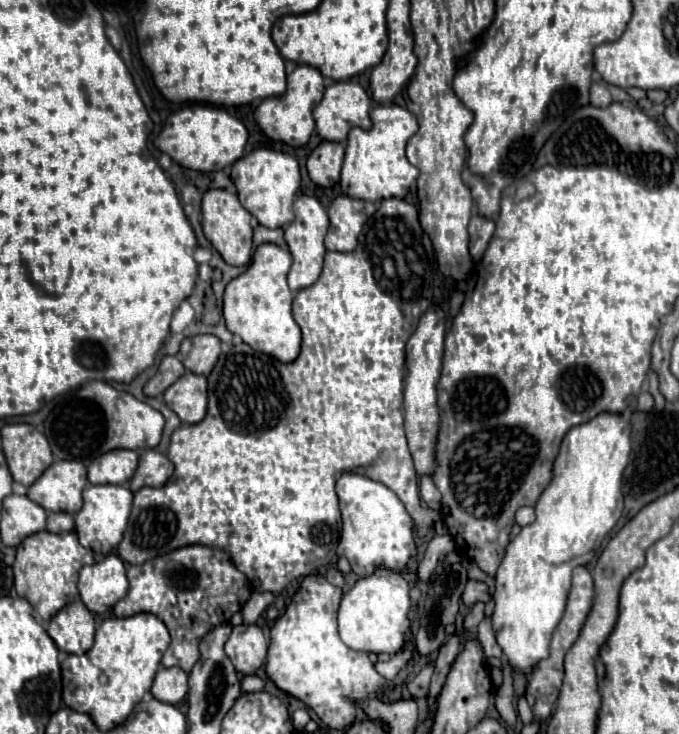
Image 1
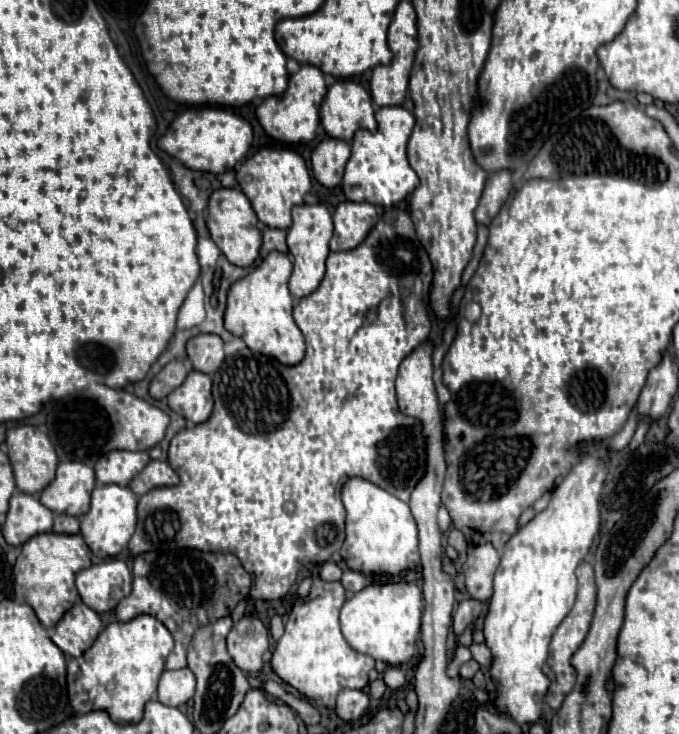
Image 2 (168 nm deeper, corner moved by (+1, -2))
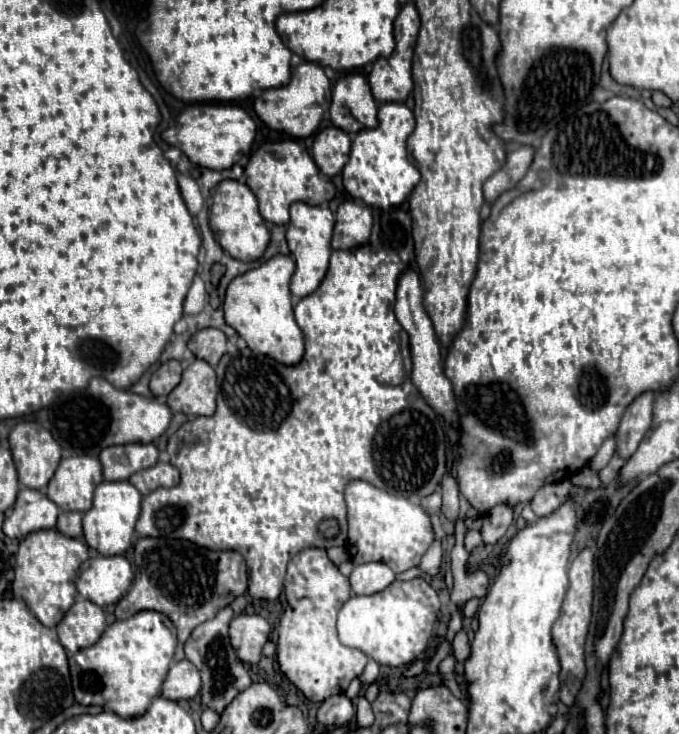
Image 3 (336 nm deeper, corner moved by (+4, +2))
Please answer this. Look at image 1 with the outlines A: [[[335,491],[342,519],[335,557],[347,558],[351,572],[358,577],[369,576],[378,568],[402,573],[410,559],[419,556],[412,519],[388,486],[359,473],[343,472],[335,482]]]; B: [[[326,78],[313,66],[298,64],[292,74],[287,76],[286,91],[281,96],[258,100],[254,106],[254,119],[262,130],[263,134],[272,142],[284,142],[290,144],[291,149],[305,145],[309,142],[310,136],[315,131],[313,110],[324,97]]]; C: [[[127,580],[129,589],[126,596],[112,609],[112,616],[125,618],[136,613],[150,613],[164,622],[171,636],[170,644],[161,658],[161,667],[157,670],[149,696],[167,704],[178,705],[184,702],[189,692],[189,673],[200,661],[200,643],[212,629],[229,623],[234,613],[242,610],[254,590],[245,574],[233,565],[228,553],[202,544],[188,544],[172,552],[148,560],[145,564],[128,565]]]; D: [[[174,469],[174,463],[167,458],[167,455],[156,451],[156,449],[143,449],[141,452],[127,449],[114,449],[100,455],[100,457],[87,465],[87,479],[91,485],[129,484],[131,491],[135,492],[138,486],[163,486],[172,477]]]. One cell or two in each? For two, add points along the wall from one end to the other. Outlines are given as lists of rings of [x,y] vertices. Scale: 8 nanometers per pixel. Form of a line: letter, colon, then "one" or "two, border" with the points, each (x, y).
A: one
B: one
C: two, border (161, 666), (177, 666), (188, 673)
D: two, border (140, 452), (136, 468), (129, 484)

